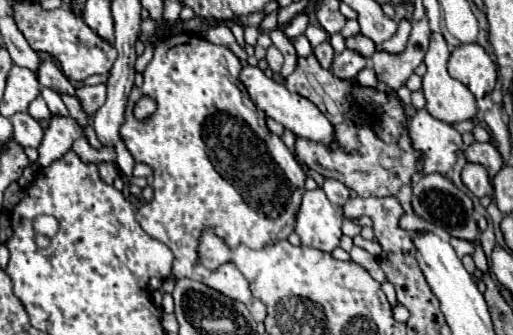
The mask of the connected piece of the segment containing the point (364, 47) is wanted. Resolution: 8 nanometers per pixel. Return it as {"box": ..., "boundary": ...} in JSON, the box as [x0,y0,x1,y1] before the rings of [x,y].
{"box":[346,34,376,58],"boundary":[[[356,34],[356,36],[346,38],[346,46],[348,46],[350,50],[360,52],[360,54],[366,56],[366,58],[370,58],[370,56],[374,54],[374,50],[376,50],[376,44],[374,44],[370,38],[366,38],[364,34]]]}

